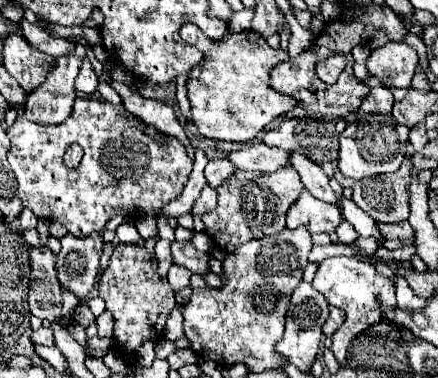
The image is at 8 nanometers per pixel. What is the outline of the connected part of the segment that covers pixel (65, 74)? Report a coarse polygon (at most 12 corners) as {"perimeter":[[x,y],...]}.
{"perimeter":[[85,47],[57,59],[45,83],[29,93],[27,119],[57,125],[77,97],[73,81]]}

